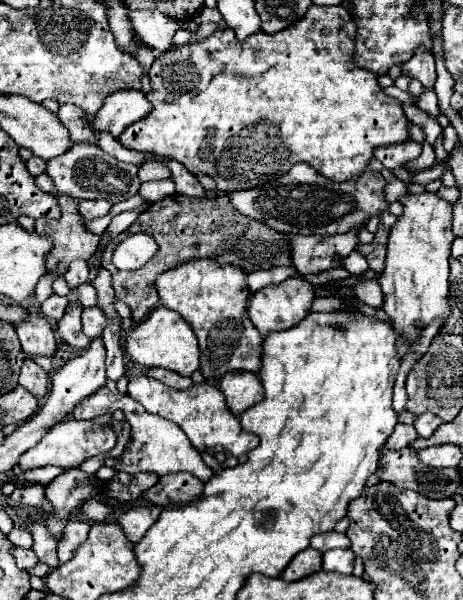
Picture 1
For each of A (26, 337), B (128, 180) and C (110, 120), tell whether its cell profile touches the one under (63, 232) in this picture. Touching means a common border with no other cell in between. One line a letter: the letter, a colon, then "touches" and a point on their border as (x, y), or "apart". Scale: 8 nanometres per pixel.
A: apart
B: touches (67, 196)
C: apart

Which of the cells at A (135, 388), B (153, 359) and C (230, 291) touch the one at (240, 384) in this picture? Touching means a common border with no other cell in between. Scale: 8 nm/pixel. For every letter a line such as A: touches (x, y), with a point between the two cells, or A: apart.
A: touches (226, 402)
B: apart
C: touches (239, 370)

